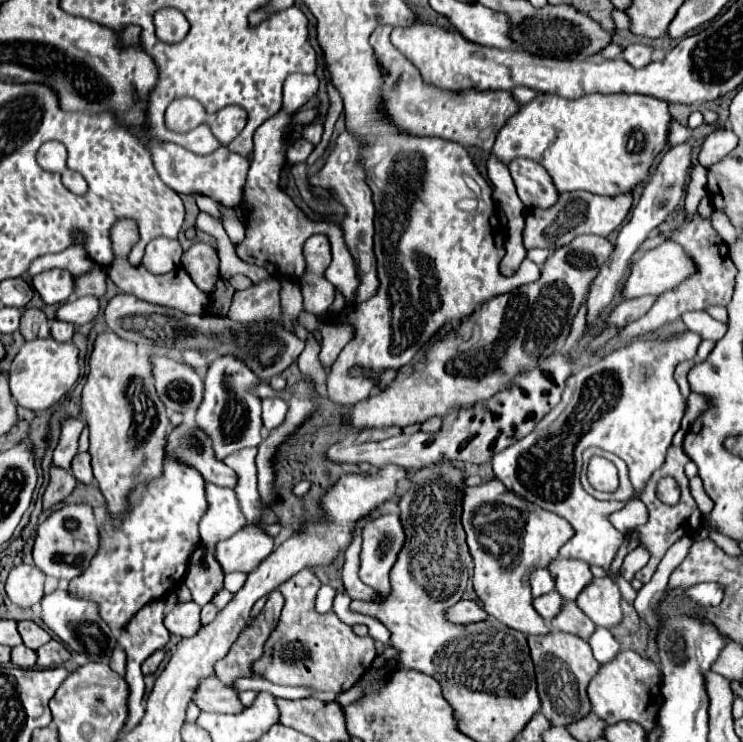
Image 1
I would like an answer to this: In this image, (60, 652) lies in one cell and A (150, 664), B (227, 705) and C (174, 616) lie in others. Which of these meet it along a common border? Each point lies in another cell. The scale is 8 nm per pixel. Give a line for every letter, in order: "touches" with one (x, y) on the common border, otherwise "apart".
A: apart
B: apart
C: apart

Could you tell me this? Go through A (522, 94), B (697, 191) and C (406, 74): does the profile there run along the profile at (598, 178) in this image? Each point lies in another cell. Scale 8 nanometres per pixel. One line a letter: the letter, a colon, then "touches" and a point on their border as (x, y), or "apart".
A: touches (531, 100)
B: apart
C: touches (502, 127)

